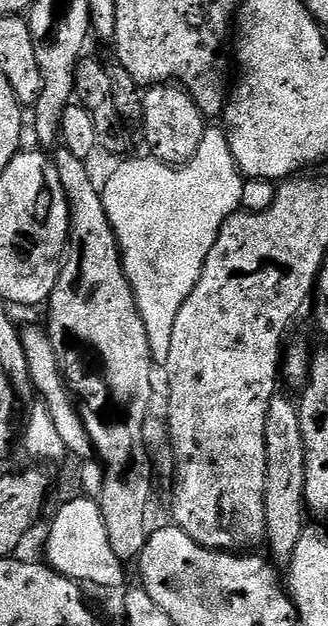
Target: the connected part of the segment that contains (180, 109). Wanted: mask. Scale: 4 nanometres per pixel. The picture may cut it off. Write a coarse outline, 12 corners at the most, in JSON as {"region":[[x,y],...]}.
{"region":[[178,84],[143,94],[150,157],[181,167],[201,148],[205,119]]}

